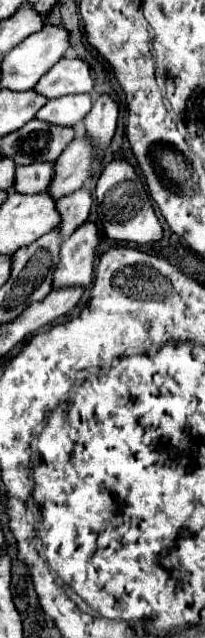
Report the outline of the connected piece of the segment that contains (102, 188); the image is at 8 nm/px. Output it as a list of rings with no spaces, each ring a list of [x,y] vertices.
[[[113,159],[103,167],[103,171],[97,179],[95,201],[99,207],[97,211],[99,211],[99,219],[103,223],[103,231],[109,239],[119,241],[119,243],[147,245],[147,243],[155,243],[163,237],[163,227],[153,211],[149,193],[145,191],[145,183],[129,161]]]

